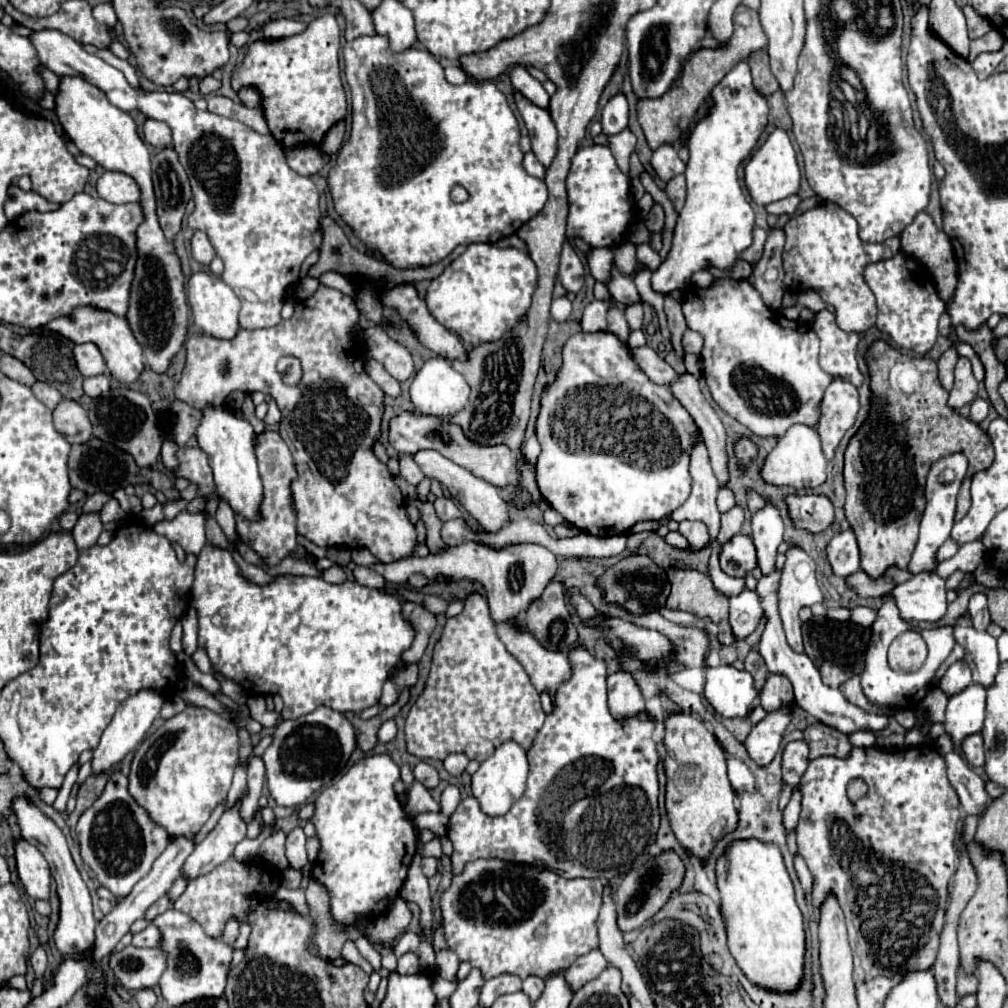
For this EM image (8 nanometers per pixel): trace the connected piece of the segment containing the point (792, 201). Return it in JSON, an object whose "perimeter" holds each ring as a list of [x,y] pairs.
{"perimeter":[[[793,194],[793,196],[789,196],[789,198],[771,202],[771,204],[767,204],[765,208],[767,208],[769,214],[777,214],[777,216],[781,216],[781,214],[789,214],[789,216],[791,216],[791,214],[795,212],[795,208],[797,208],[799,202],[801,202],[801,198],[799,198],[797,194]]]}

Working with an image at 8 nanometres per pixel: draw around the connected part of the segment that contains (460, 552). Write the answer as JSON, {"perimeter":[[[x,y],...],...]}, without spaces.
{"perimeter":[[[465,542],[455,548],[449,548],[441,556],[439,554],[429,554],[427,558],[409,556],[389,564],[375,564],[373,568],[377,568],[377,572],[387,582],[393,582],[393,584],[405,584],[409,576],[415,572],[419,574],[423,572],[429,580],[435,580],[439,574],[443,574],[445,578],[461,580],[463,572],[467,572],[469,580],[477,580],[485,586],[493,620],[507,622],[507,620],[519,618],[529,608],[529,604],[543,594],[545,584],[553,580],[557,572],[557,558],[553,552],[549,552],[539,544],[509,544],[501,550],[495,550],[479,542]]]}

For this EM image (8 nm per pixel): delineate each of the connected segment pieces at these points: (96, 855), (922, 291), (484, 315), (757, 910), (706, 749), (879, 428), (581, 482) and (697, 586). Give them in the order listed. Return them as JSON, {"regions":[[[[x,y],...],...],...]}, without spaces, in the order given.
{"regions":[[[[115,772],[109,776],[109,782],[103,794],[95,804],[85,810],[77,822],[77,838],[81,846],[83,862],[93,870],[95,880],[111,890],[117,898],[123,898],[131,888],[151,870],[153,862],[167,848],[171,836],[157,826],[149,814],[131,798],[127,792],[127,776]]],[[[899,252],[891,260],[869,264],[865,268],[865,282],[877,298],[877,328],[891,336],[897,346],[925,356],[937,342],[937,322],[945,310],[945,302],[939,298],[933,278],[929,278],[925,266],[921,266],[913,256]]],[[[469,244],[467,250],[459,258],[455,258],[443,270],[441,276],[431,280],[425,294],[425,302],[437,322],[455,332],[467,346],[479,346],[503,338],[505,332],[513,330],[513,326],[517,326],[517,322],[525,318],[535,288],[537,288],[537,268],[527,252],[517,248],[497,248],[493,244]]],[[[755,838],[731,842],[725,854],[717,858],[715,874],[717,874],[717,888],[721,894],[721,916],[727,926],[727,946],[737,966],[751,982],[767,990],[777,990],[777,992],[795,990],[803,978],[805,930],[803,930],[801,910],[795,902],[793,884],[785,870],[779,848]]],[[[671,712],[665,720],[665,808],[671,828],[683,848],[697,858],[707,858],[719,838],[737,826],[735,790],[727,778],[725,752],[707,726],[693,714]]],[[[877,340],[869,348],[867,362],[871,370],[871,390],[873,400],[877,400],[879,406],[873,404],[869,420],[851,438],[845,452],[845,516],[859,542],[861,568],[873,580],[881,578],[891,566],[907,568],[911,560],[919,536],[919,522],[923,518],[923,486],[931,462],[953,452],[963,452],[969,458],[969,472],[959,490],[961,516],[965,516],[971,506],[971,476],[975,472],[987,470],[993,462],[993,444],[989,436],[977,424],[955,414],[955,410],[947,406],[949,394],[937,378],[935,360],[915,360],[915,368],[923,374],[923,382],[921,388],[913,394],[895,392],[889,386],[889,368],[899,360],[901,352],[897,352],[883,340]]],[[[595,332],[595,334],[573,334],[565,346],[563,346],[563,364],[555,378],[555,382],[547,388],[541,400],[541,412],[537,418],[537,438],[541,444],[541,454],[537,458],[537,484],[541,490],[541,496],[547,500],[551,508],[555,508],[567,522],[571,522],[575,528],[579,528],[585,534],[591,536],[619,536],[627,534],[637,522],[645,520],[659,520],[667,512],[677,510],[691,494],[691,474],[689,474],[689,452],[691,448],[701,442],[701,434],[697,430],[697,424],[689,416],[689,412],[681,406],[681,402],[671,394],[669,386],[653,384],[647,374],[633,362],[633,356],[629,352],[629,346],[621,342],[611,332]]],[[[669,568],[671,594],[667,598],[669,610],[685,610],[699,618],[709,618],[721,628],[719,640],[723,644],[733,644],[733,632],[727,622],[729,598],[721,596],[707,574],[689,568]]]]}

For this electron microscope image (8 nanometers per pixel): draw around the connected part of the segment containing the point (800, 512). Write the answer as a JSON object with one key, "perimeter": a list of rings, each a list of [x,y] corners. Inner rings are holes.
{"perimeter":[[[787,496],[789,514],[797,528],[821,532],[833,522],[833,506],[825,496]]]}

